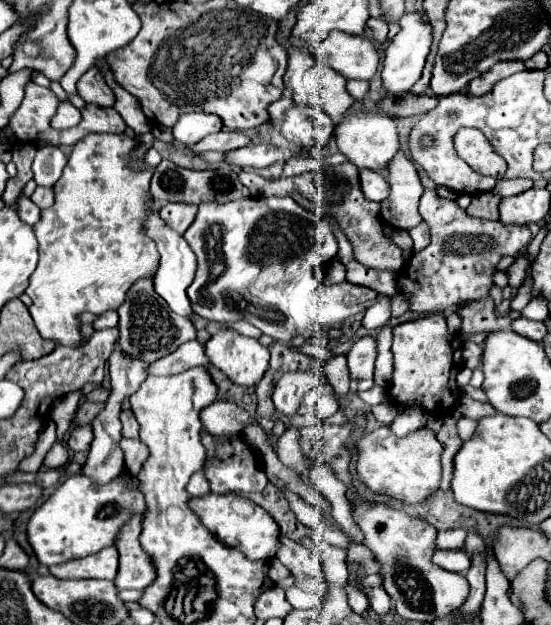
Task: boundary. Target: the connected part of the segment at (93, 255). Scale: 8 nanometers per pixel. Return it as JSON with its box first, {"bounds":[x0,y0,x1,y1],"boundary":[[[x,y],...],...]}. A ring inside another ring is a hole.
{"bounds":[25,133,159,347],"boundary":[[[93,133],[93,135],[85,137],[85,139],[81,139],[81,141],[73,147],[73,151],[71,151],[71,155],[69,155],[69,161],[67,161],[67,165],[65,165],[65,169],[63,169],[61,181],[57,181],[57,185],[53,187],[53,191],[55,191],[55,203],[51,205],[51,209],[45,209],[45,211],[41,213],[41,221],[33,227],[35,237],[37,237],[37,241],[39,241],[39,265],[37,265],[35,273],[31,275],[31,279],[29,279],[29,287],[27,287],[25,293],[27,293],[27,295],[31,297],[31,301],[33,301],[33,305],[29,307],[29,311],[31,311],[33,321],[37,323],[37,329],[39,329],[39,333],[41,333],[43,339],[55,339],[55,341],[61,343],[61,345],[77,347],[79,341],[81,341],[77,315],[79,315],[81,311],[89,311],[89,313],[95,313],[95,315],[103,315],[103,313],[107,313],[107,311],[117,311],[119,305],[123,305],[125,295],[127,295],[127,291],[133,287],[135,281],[153,277],[153,275],[157,273],[157,261],[159,261],[157,247],[153,245],[153,241],[151,241],[149,237],[145,237],[145,233],[143,233],[143,229],[141,229],[143,219],[145,219],[145,207],[143,207],[143,205],[145,205],[145,199],[147,199],[147,195],[149,195],[151,173],[133,173],[133,171],[125,165],[127,155],[131,153],[133,145],[135,145],[133,139],[127,137],[127,135]]]}

